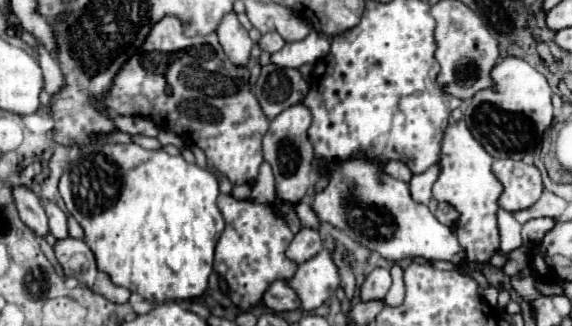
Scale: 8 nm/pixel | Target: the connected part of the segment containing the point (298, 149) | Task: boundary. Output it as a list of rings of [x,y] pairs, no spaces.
[[[304,104],[290,106],[270,122],[270,128],[262,142],[264,160],[272,166],[272,172],[276,178],[276,196],[278,196],[278,200],[282,200],[290,206],[298,204],[312,190],[314,152],[312,152],[312,144],[306,134],[310,122],[312,122],[312,114]]]

